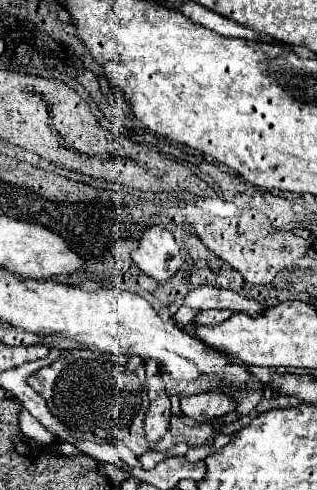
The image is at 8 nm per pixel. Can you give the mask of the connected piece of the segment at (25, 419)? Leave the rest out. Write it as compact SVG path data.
M25 408L20 412L19 426L27 438L35 440L41 446L46 446L56 441L56 437L29 414Z

